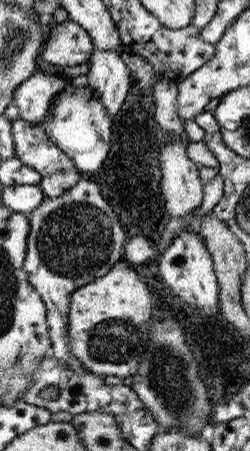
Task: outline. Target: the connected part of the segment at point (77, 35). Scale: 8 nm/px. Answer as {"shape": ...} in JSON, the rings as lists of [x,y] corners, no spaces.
{"shape":[[[77,21],[52,24],[45,41],[41,61],[51,65],[74,67],[87,63],[93,56],[95,44],[88,31]]]}

